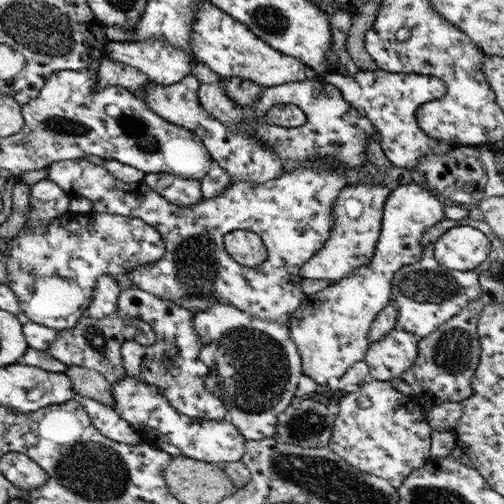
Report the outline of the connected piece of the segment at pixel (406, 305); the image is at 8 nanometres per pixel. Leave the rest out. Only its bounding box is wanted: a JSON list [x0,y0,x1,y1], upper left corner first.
[392,219,485,338]

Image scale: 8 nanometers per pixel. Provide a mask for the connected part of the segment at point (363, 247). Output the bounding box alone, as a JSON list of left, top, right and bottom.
[300,182,392,280]

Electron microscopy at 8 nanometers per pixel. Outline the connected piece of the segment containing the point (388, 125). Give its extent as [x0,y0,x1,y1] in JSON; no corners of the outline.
[322,71,455,170]

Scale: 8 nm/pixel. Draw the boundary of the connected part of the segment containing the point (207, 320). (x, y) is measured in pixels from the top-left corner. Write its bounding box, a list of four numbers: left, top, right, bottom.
[194,299,303,440]

